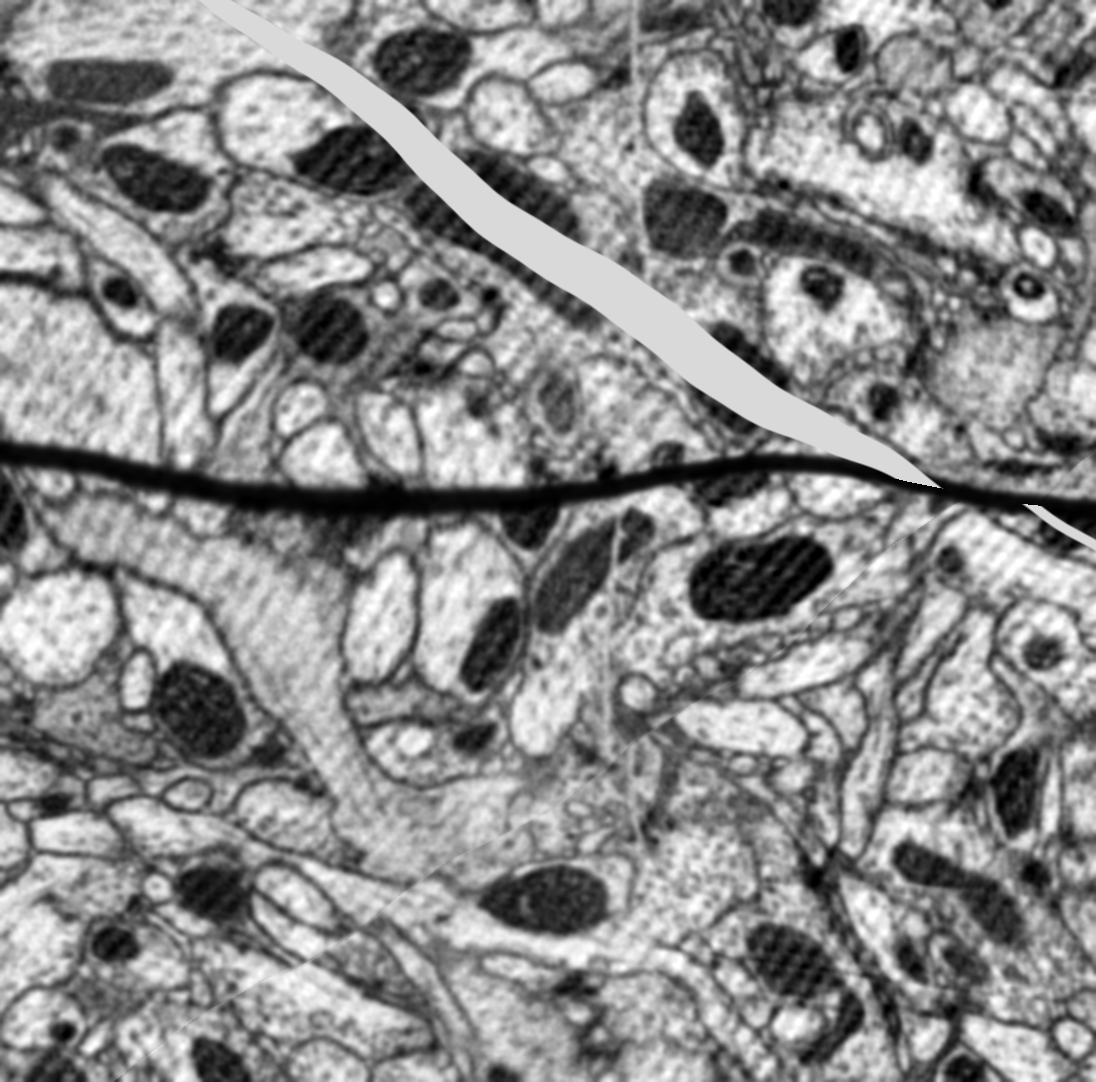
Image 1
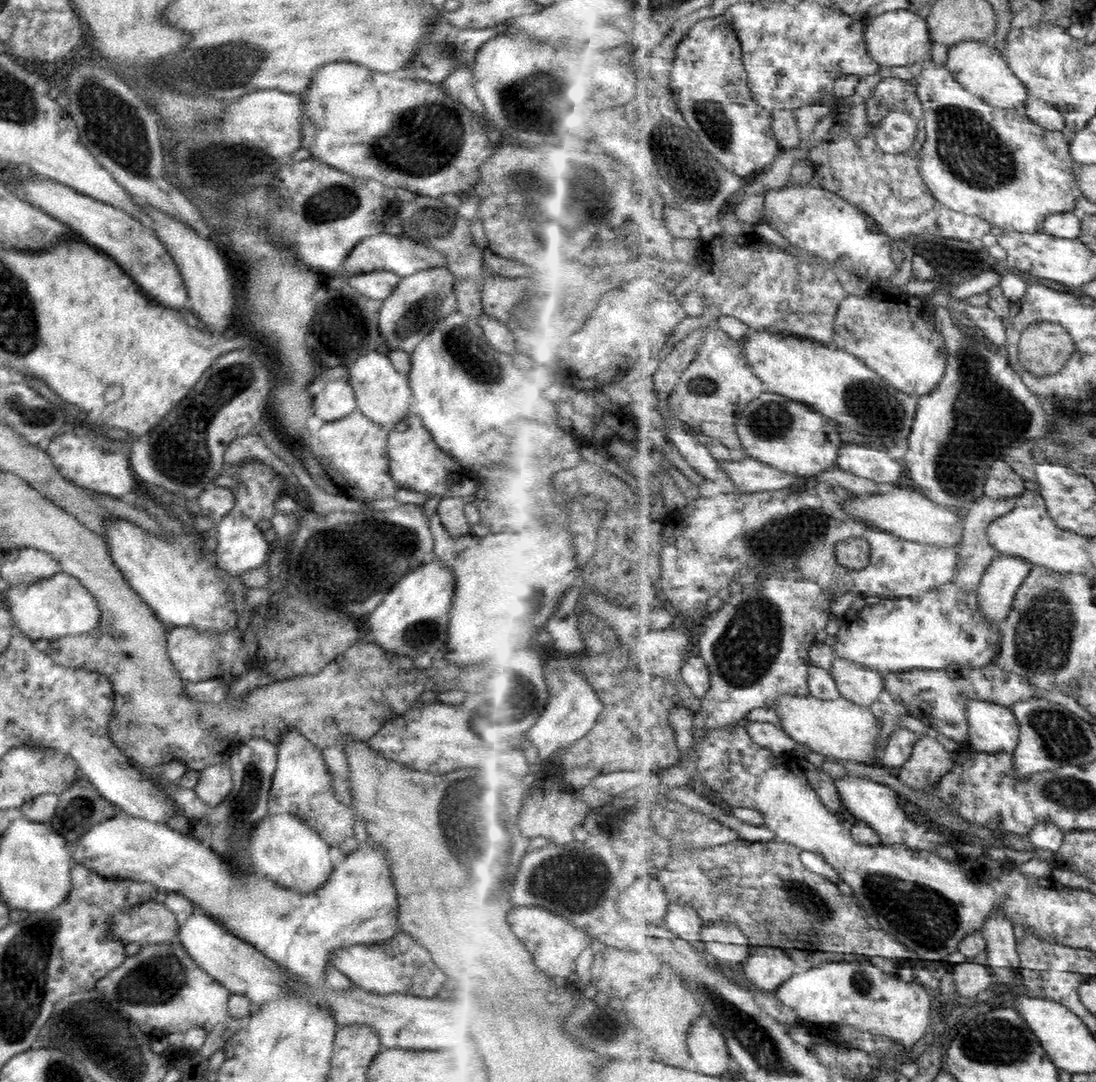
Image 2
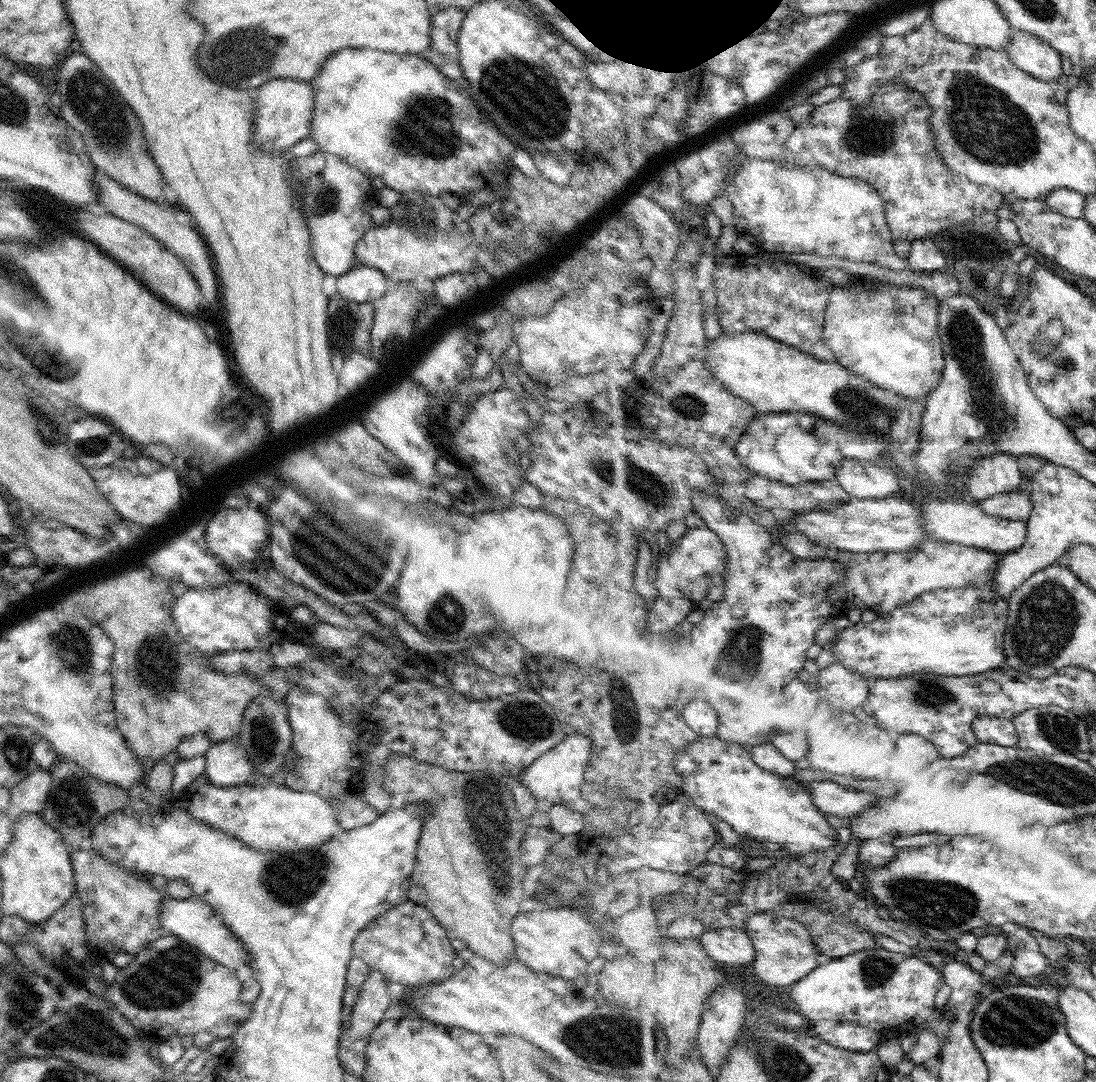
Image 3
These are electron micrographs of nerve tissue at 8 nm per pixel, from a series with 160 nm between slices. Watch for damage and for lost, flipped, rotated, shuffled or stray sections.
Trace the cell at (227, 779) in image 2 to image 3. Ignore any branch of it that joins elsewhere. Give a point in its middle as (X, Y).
(227, 765)

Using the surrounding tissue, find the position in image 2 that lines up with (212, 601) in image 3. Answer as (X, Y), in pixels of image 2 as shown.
(210, 628)

